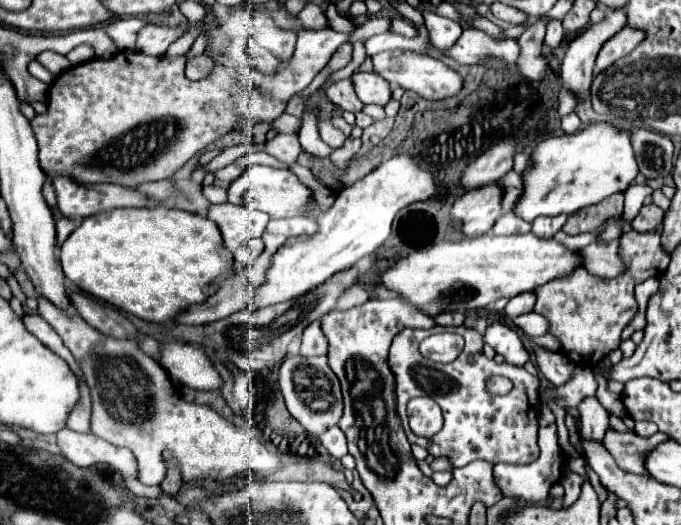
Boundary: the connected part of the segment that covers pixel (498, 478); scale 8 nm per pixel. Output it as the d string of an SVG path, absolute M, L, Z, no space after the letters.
M551 423L547 427L539 427L539 457L531 461L529 465L511 465L511 463L497 463L493 465L495 483L501 489L503 497L511 497L517 503L539 503L547 499L549 487L557 483L559 475L563 475L561 467L565 465L565 453L557 441L557 427Z

